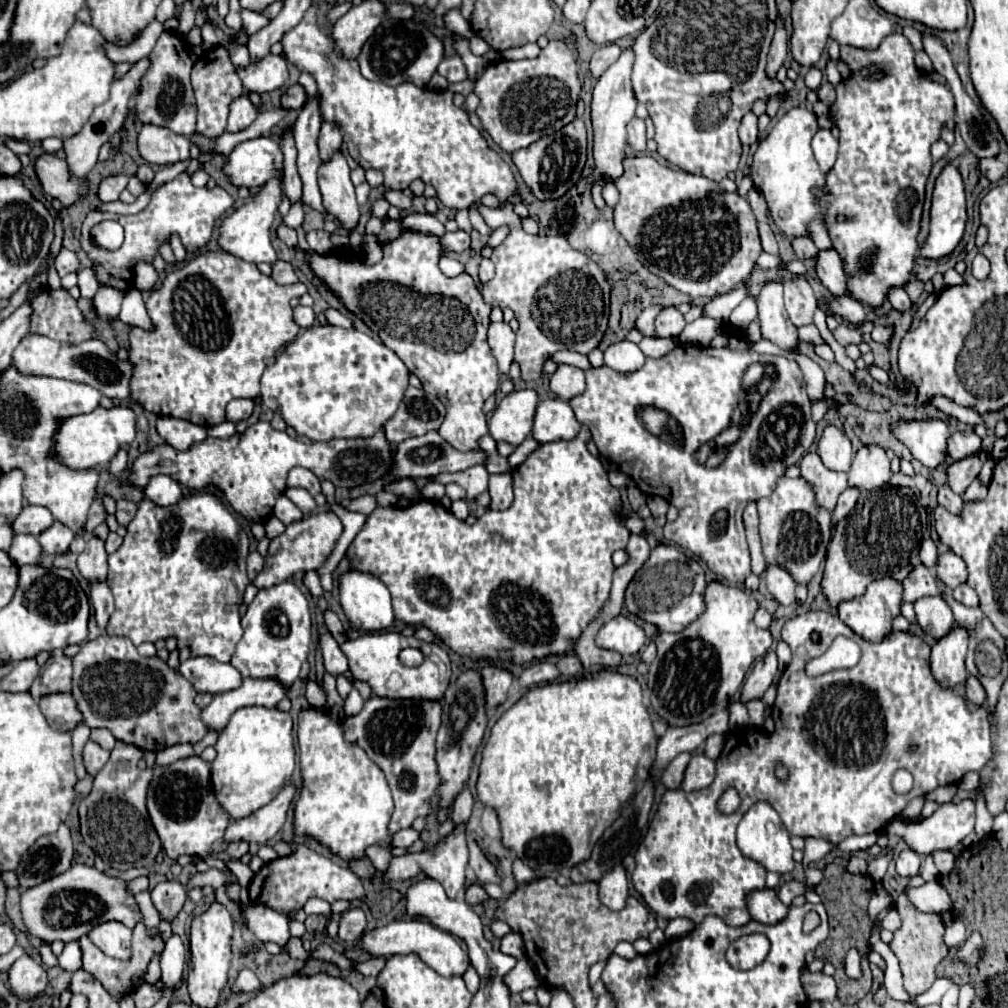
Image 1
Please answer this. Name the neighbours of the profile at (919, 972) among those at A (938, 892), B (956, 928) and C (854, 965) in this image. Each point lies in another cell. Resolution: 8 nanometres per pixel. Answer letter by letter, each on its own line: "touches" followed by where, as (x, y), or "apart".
A: touches (916, 907)
B: touches (944, 940)
C: apart

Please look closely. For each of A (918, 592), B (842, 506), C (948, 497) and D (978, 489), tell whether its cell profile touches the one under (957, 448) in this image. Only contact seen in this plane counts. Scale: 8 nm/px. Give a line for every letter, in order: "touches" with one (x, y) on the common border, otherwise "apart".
A: apart
B: apart
C: apart
D: apart

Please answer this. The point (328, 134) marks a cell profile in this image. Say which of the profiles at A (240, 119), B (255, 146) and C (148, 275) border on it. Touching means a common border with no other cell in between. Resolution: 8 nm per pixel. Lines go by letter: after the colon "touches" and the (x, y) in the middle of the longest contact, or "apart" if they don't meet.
A: apart
B: apart
C: apart

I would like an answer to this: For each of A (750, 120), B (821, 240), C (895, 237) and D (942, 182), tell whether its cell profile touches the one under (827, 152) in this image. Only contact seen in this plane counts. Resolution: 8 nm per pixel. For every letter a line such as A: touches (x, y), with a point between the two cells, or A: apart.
A: apart
B: apart
C: touches (836, 157)
D: apart

